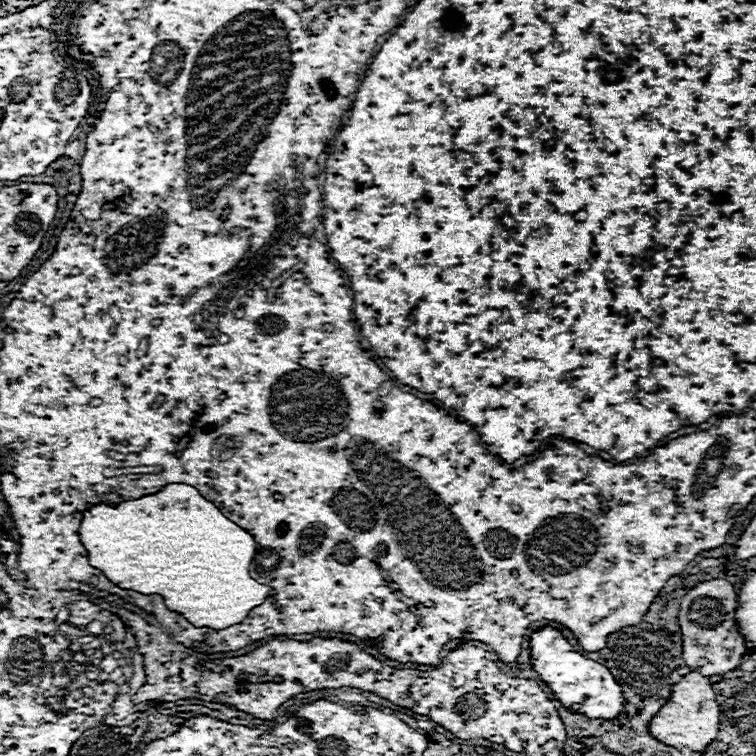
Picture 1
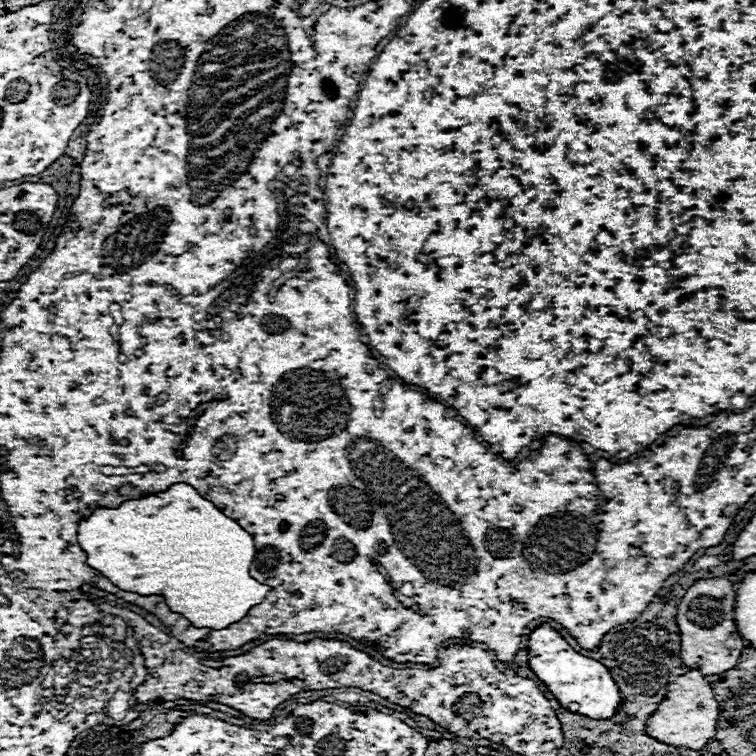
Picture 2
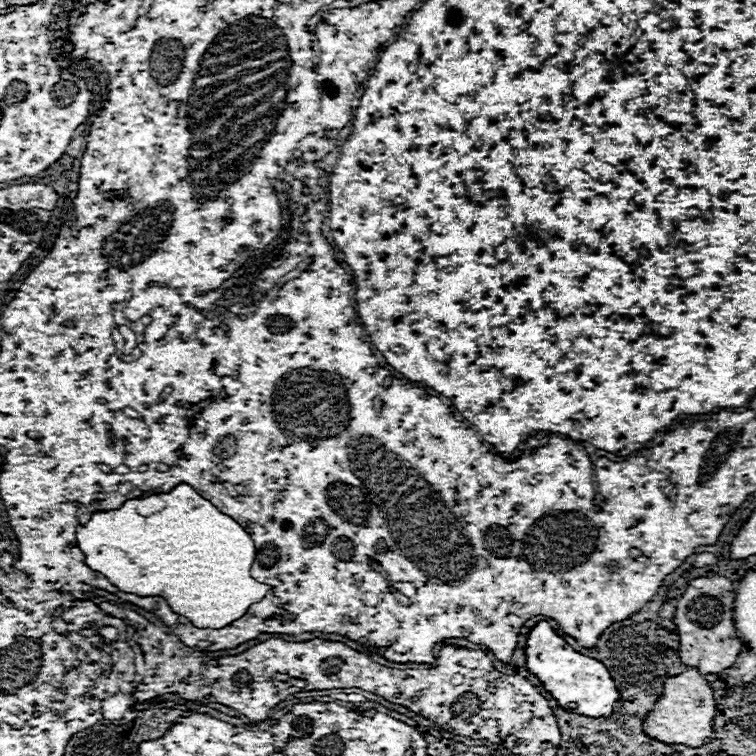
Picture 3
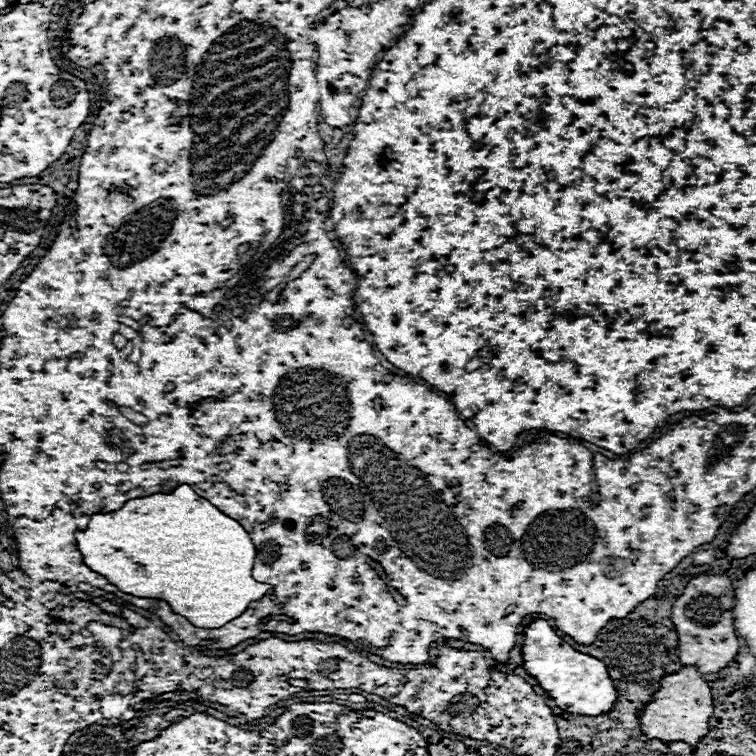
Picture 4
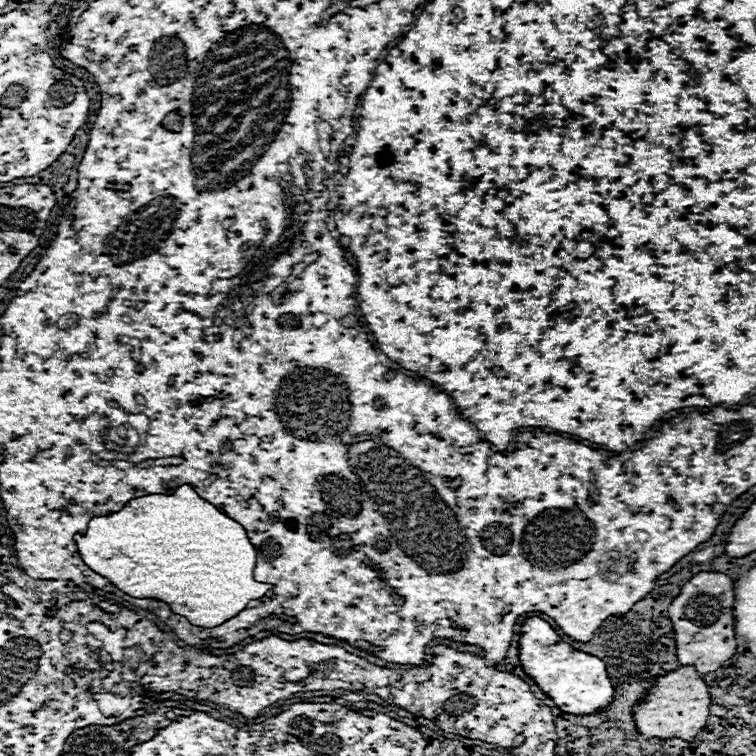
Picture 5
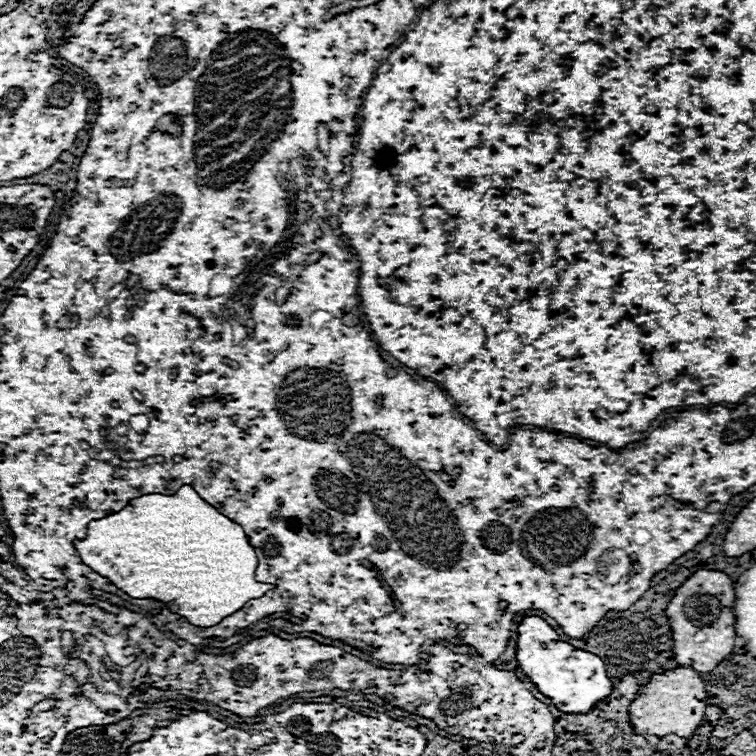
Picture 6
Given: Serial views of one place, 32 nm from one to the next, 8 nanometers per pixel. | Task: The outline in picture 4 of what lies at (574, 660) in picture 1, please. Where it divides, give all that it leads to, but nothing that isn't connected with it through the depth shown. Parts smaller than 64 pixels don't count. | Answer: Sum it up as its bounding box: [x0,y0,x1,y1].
[522,618,616,716]

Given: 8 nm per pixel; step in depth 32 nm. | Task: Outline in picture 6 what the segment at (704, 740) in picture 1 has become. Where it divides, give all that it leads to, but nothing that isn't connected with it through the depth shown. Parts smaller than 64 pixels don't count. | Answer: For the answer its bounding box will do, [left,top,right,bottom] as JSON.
[628,668,708,736]

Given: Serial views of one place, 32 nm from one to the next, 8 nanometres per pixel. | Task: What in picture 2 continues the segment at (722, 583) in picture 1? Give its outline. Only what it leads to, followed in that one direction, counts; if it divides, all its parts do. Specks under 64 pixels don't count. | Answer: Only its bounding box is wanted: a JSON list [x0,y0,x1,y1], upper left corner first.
[676,578,744,676]

